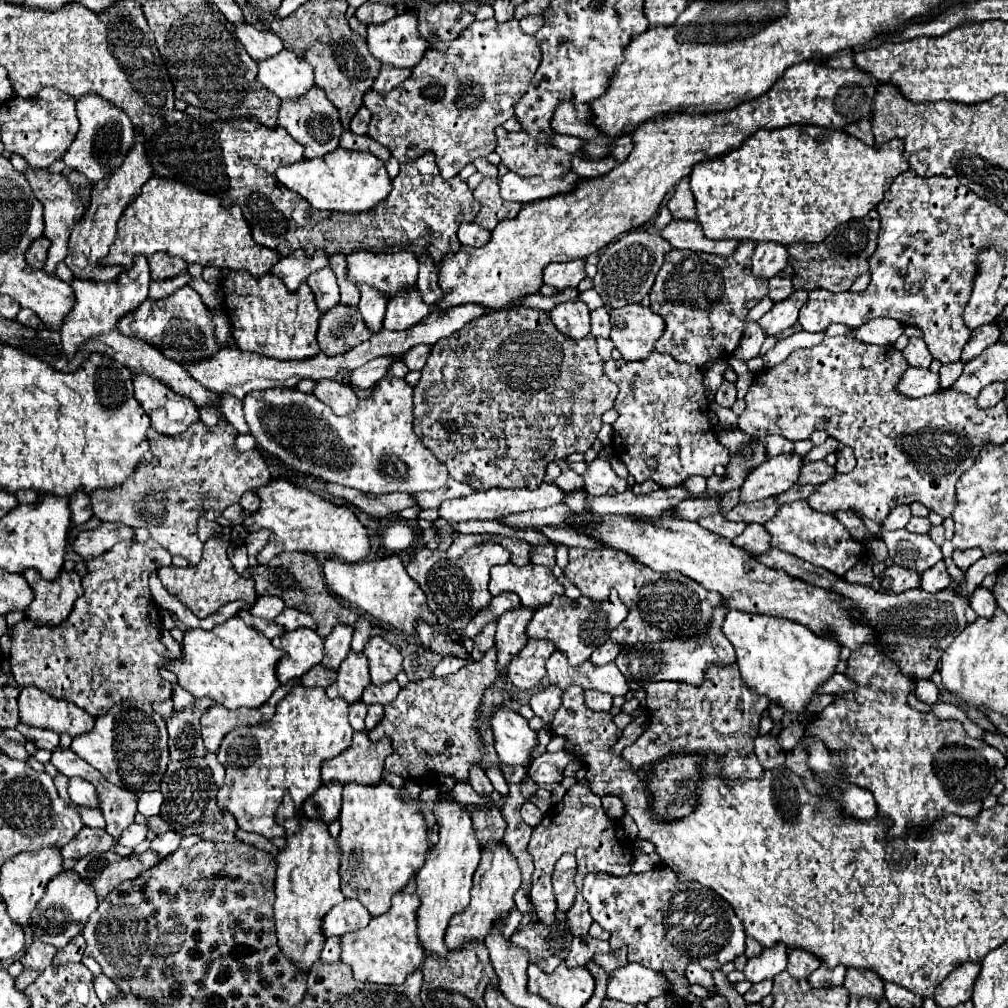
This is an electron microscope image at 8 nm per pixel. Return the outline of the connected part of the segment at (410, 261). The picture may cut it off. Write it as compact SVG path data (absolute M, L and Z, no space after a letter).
M409 250L395 254L353 252L347 256L347 274L353 282L367 282L391 298L417 282L417 258Z

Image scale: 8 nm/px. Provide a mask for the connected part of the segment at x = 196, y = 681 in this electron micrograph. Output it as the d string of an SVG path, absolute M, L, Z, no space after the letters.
M233 616L209 632L201 628L187 630L181 660L165 662L165 668L177 676L177 682L193 698L209 696L229 710L259 708L279 688L275 668L281 656L283 652L277 650L265 634L245 624L239 616Z

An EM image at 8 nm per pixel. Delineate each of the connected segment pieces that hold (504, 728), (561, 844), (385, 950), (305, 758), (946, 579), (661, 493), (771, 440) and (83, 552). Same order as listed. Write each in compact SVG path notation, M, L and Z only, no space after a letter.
M493 706L491 730L501 762L521 766L531 762L531 752L537 746L537 732L529 728L529 722L523 716L509 708Z
M575 784L567 790L565 798L557 804L553 804L547 812L545 818L539 826L533 828L531 842L529 842L529 854L533 856L535 862L535 872L533 872L533 886L531 886L531 902L535 906L537 918L543 924L553 924L555 922L555 896L553 896L553 886L551 886L551 874L555 862L565 854L571 852L577 856L577 898L573 908L567 914L569 928L573 936L585 936L589 932L589 926L593 924L593 918L589 914L589 904L581 896L581 884L585 874L589 872L607 872L613 876L625 876L631 872L631 860L633 860L633 844L625 838L623 826L619 820L609 818L603 808L601 808L601 798L595 796L587 786Z
M397 892L393 896L391 908L385 914L373 916L365 928L343 936L341 960L353 968L353 974L357 980L373 982L373 984L403 984L409 974L421 968L425 960L425 950L421 948L421 942L417 936L419 906L421 906L421 900L417 894Z
M297 684L289 696L283 698L283 702L277 704L277 712L271 720L259 726L241 726L233 732L225 734L225 740L221 742L221 748L217 752L219 762L225 766L225 782L217 792L219 808L229 810L239 828L247 832L261 834L265 838L285 836L283 828L275 824L275 812L283 800L283 794L289 792L295 800L297 810L301 810L301 804L305 798L309 798L319 786L321 786L321 762L327 758L335 758L351 744L353 728L347 720L347 702L341 698L327 698L323 688L305 688Z
M945 562L935 564L933 568L929 568L929 570L925 570L921 574L921 588L925 592L941 592L941 590L945 590L949 586L951 586L951 576L947 572Z
M683 486L677 488L669 488L669 490L655 490L651 494L633 494L631 490L625 490L623 494L605 494L605 496L587 496L587 504L591 508L591 512L605 516L605 514L623 514L623 516L637 516L637 518L657 518L661 516L661 512L665 512L665 508L673 508L673 504L681 504L681 500L687 500L691 494L689 490L685 490Z
M765 436L765 438L759 438L759 442L767 448L769 458L793 452L793 442L787 440L787 438L783 438L783 436Z
M103 522L93 530L81 532L75 540L73 540L73 550L81 556L81 558L93 558L103 554L105 550L109 550L111 546L115 546L117 542L123 540L133 540L133 528L125 526L125 524L109 524Z

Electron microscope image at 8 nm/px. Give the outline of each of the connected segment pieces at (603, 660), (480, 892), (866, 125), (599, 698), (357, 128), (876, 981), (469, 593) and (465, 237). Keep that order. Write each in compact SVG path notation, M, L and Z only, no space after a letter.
M607 640L603 646L599 646L593 654L591 654L591 662L593 664L607 664L607 662L611 662L611 660L615 660L619 654L621 654L621 650L623 650L623 646L621 644L617 644L617 642L613 642L613 640Z
M489 840L487 848L481 852L479 868L473 874L473 888L471 888L471 902L469 906L453 916L453 920L447 926L445 932L445 944L449 950L459 950L463 944L469 942L483 942L483 938L491 932L491 926L499 918L507 918L509 912L515 908L513 894L521 888L521 872L517 868L517 860L513 860L513 854L509 848L505 848L505 842L493 842Z
M859 120L855 124L849 124L845 128L847 134L853 134L855 138L861 138L867 146L873 146L875 144L875 138L873 138L873 132L871 132L871 122L869 120Z
M587 690L585 692L585 704L591 710L605 710L605 712L609 712L611 706L613 706L611 700L613 698L609 694L605 694L605 692L597 692L597 690Z
M361 106L361 108L357 110L357 114L353 116L351 124L349 124L351 132L355 132L355 134L367 134L369 120L371 120L371 112L369 112L365 106Z
M847 968L843 986L849 990L851 996L871 996L877 1000L883 998L883 980L877 976L877 972Z
M487 540L469 548L469 552L465 552L465 556L459 556L457 560L449 560L441 550L423 548L415 554L415 558L409 562L405 570L427 594L427 604L437 614L439 626L443 626L449 632L453 630L459 632L481 608L489 604L491 600L491 594L487 590L489 570L493 564L505 562L509 562L509 550L497 544L495 540Z
M462 222L457 232L457 237L461 245L478 248L487 244L490 240L491 232L474 222Z

